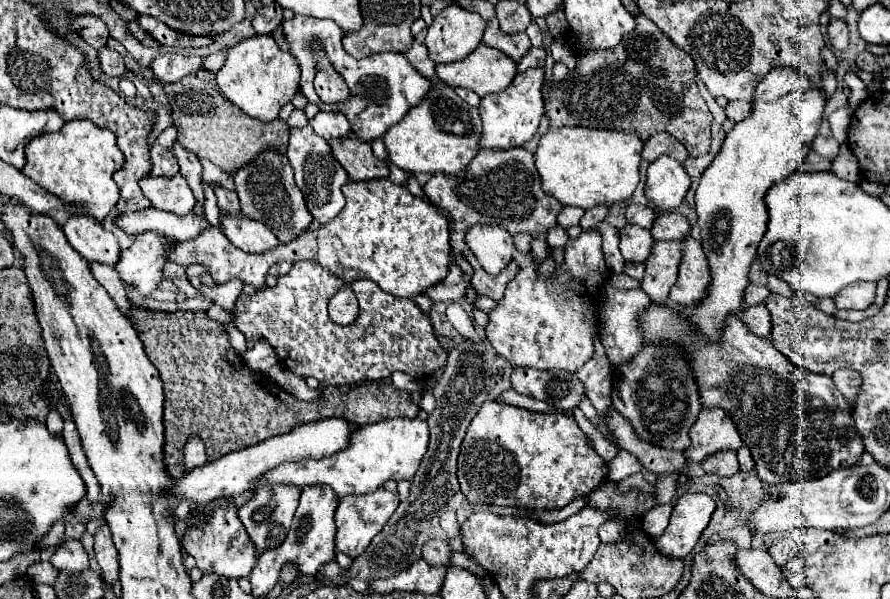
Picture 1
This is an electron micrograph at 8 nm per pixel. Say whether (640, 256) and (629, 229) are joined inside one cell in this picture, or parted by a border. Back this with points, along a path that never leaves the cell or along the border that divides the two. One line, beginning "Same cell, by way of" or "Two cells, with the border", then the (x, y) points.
Same cell, by way of (635, 250), (637, 240)

